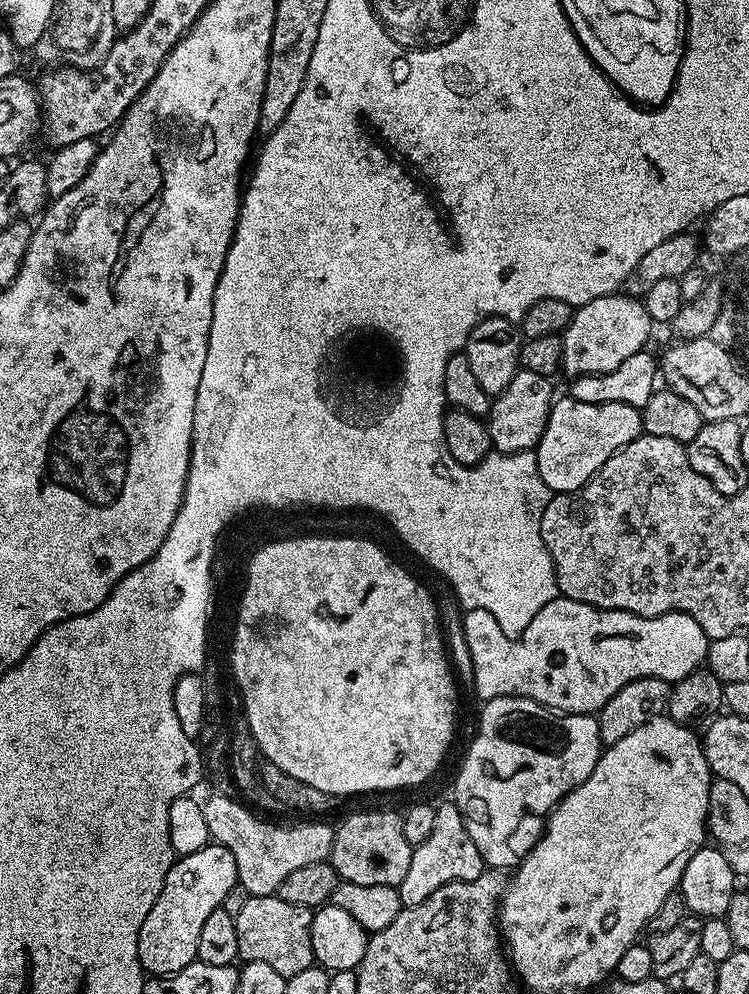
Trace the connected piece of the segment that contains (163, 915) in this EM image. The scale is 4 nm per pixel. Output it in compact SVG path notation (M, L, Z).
M215 842L208 843L202 850L194 850L194 854L177 859L166 874L158 902L154 902L150 914L146 914L146 920L142 922L138 958L145 973L156 978L170 976L193 964L198 950L198 933L206 918L210 918L214 910L222 908L226 894L238 882L237 874L234 854L230 854L226 846Z

